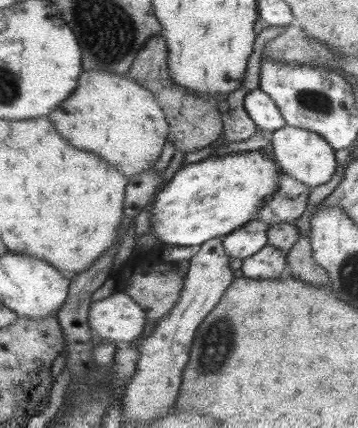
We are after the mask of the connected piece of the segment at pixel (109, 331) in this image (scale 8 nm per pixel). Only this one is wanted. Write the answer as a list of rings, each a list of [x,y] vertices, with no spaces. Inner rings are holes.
[[[115,292],[89,304],[87,325],[101,340],[126,346],[145,326],[145,313],[128,295]]]

